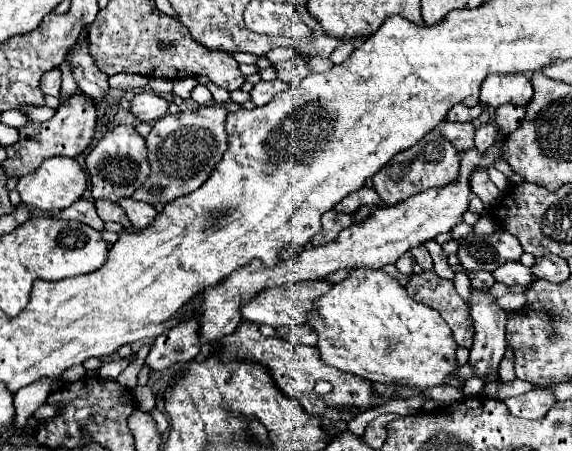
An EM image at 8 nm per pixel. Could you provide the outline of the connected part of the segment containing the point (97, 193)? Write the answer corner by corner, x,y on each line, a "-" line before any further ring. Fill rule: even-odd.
119,125
107,131
105,137
91,149
91,153
85,159
85,167
91,177
93,199
107,199
119,203
119,199
131,197
133,191
139,189
149,175
145,139
133,127

